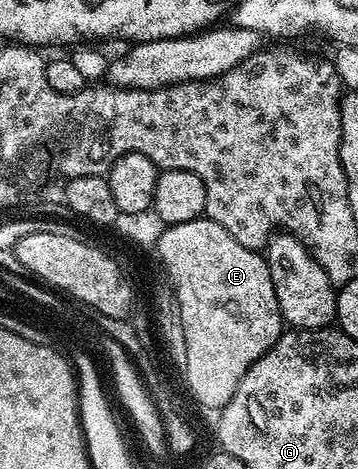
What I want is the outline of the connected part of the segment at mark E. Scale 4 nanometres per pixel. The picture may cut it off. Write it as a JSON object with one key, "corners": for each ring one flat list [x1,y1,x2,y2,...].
{"corners":[[201,215,195,221,169,225,161,230,155,240,163,253,172,282,175,282,183,314,183,330,187,334,188,362,182,381,188,384,198,404,216,411,231,400,252,363,267,352,281,335,282,318,271,283,270,267,263,252,242,247,242,243,238,243,226,227,209,221,207,216]]}

